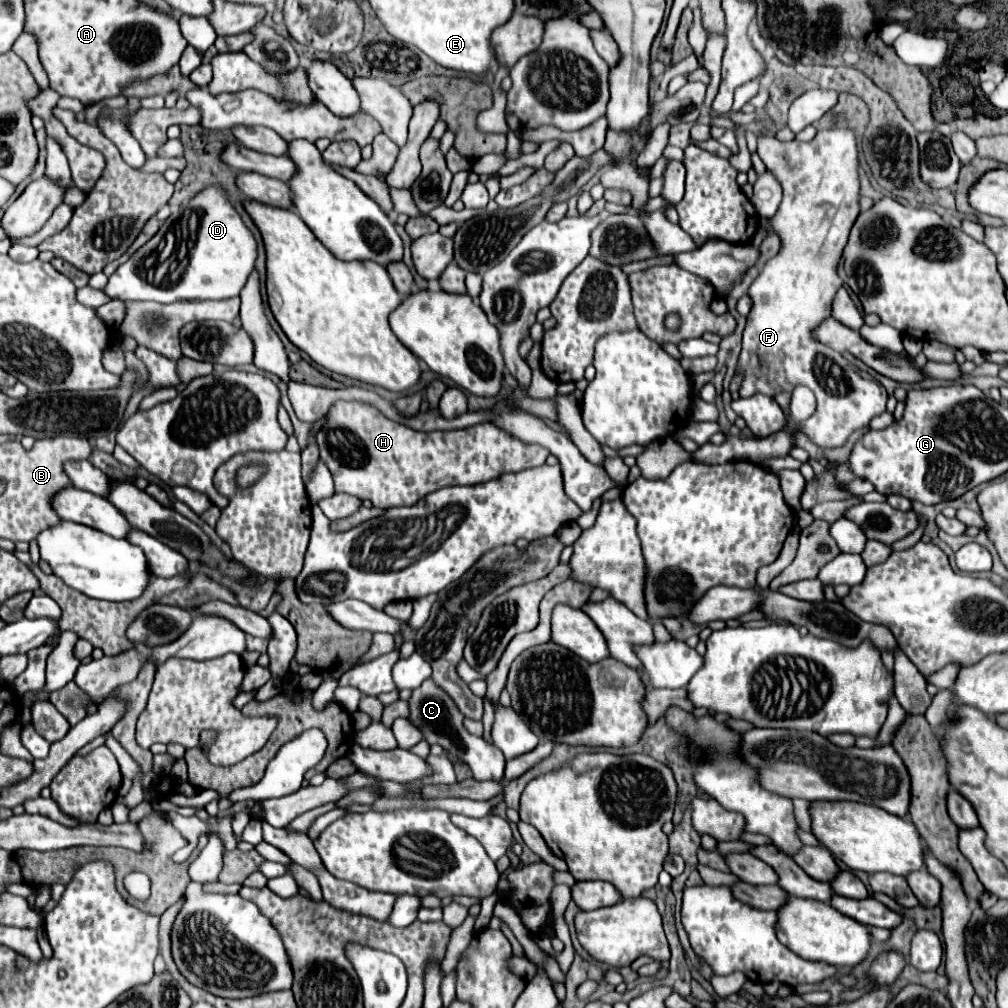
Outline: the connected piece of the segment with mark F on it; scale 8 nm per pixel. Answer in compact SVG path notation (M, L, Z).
M824 129L808 141L778 141L772 137L758 139L758 155L764 161L766 169L776 177L782 185L782 203L778 213L770 219L772 229L782 239L782 249L776 257L764 263L760 275L750 285L748 295L754 305L748 313L748 323L742 337L742 353L736 365L736 373L742 375L739 395L746 398L752 393L764 393L776 399L786 415L784 429L790 429L790 393L796 383L808 385L818 395L818 409L808 421L800 421L794 425L798 433L804 433L814 445L824 449L842 447L848 437L862 427L868 427L870 419L880 415L886 409L888 393L876 383L872 377L860 377L856 367L846 361L838 351L824 347L824 343L816 341L814 329L828 317L832 317L832 299L836 291L842 287L842 279L836 275L836 265L842 255L842 249L848 241L850 229L860 213L860 161L858 161L858 145L856 133L852 129Z

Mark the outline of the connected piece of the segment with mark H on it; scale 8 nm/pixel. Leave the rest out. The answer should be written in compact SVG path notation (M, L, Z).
M336 401L316 433L320 459L328 465L336 493L348 493L388 509L414 505L424 495L450 485L476 485L504 473L538 467L546 461L548 449L528 445L494 423L482 423L458 431L414 431L390 421L376 407L358 401Z

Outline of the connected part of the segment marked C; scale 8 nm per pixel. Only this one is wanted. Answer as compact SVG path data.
M426 679L420 687L416 687L408 699L408 721L422 733L422 737L430 743L430 745L440 745L444 747L448 753L456 755L458 759L462 759L474 773L476 781L500 781L504 777L504 755L500 749L496 749L492 743L486 743L482 737L472 735L466 727L464 727L464 715L462 711L456 707L456 703L450 699L450 695L436 685L432 679Z

